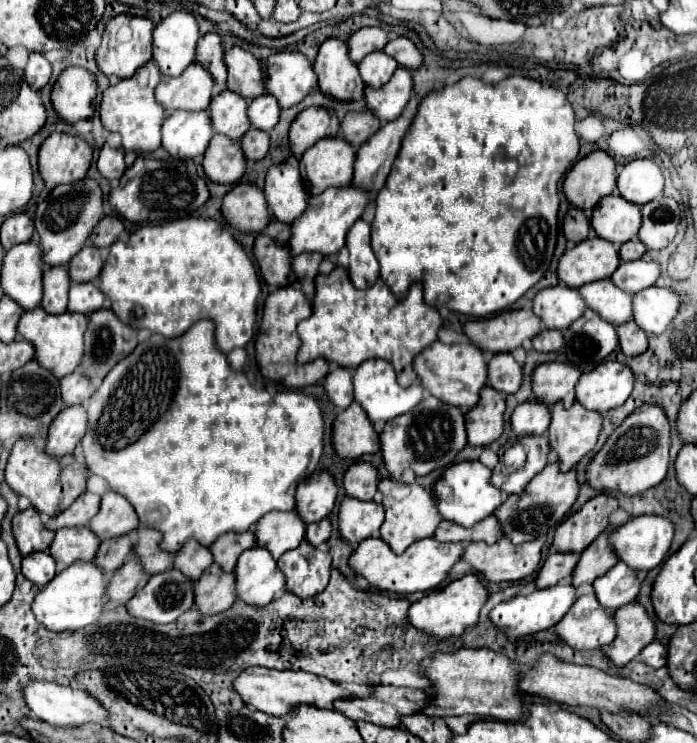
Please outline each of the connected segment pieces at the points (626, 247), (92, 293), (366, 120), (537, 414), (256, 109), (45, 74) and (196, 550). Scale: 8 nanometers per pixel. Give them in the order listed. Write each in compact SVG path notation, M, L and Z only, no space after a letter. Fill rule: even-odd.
M632 239L632 241L622 243L618 253L620 253L620 259L622 261L636 261L636 259L640 259L646 253L646 247L638 239Z
M72 283L68 311L90 315L104 305L104 293L94 283Z
M370 111L360 113L346 113L346 117L340 121L342 137L354 145L360 147L364 141L368 141L376 131L380 129L380 119L372 115Z
M536 399L520 403L514 409L514 413L510 415L512 433L518 439L528 437L528 435L544 435L548 429L548 423L550 423L548 411L550 411L550 407L544 403L536 403Z
M264 93L260 97L256 97L250 105L248 105L248 119L252 123L252 127L262 129L262 131L270 131L280 117L280 107L276 103L276 99L272 99L272 95Z
M30 53L30 59L26 63L24 73L26 73L28 85L34 91L40 91L48 83L50 73L52 73L52 67L50 67L50 63L46 61L46 57L42 53Z
M188 539L180 551L174 553L174 569L184 573L188 579L196 581L200 579L202 571L212 565L212 553L208 547L202 547L200 543Z

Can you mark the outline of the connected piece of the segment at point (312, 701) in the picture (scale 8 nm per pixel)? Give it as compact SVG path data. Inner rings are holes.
M248 667L246 671L240 673L234 687L246 705L256 707L258 711L264 711L276 717L288 715L298 705L314 705L318 709L332 709L334 701L352 697L350 691L342 689L338 683L326 677L318 677L304 671L276 671L276 669L266 669L266 667Z

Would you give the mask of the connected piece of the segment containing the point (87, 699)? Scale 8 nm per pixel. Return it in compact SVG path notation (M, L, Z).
M38 681L38 683L26 685L24 687L24 699L26 699L26 705L30 707L30 711L34 713L36 719L46 721L46 723L56 725L56 727L80 727L80 725L86 725L86 723L106 725L106 719L108 719L106 707L100 705L98 699L92 697L88 691L64 687L64 685L58 685L58 683Z

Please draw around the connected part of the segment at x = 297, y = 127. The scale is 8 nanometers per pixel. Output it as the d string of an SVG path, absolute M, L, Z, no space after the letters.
M308 107L300 111L292 121L288 133L288 143L292 153L298 157L308 147L312 147L318 139L328 137L330 123L332 123L332 113L324 107Z

